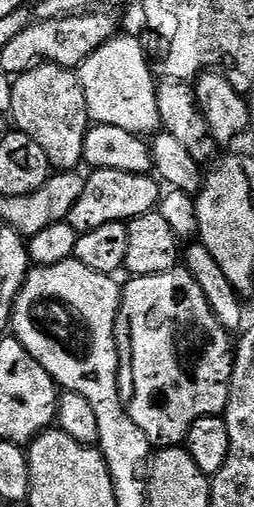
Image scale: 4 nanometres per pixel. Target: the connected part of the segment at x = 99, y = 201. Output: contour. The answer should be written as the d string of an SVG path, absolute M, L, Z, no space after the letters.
M94 169L85 177L83 195L79 197L79 203L71 207L67 220L80 235L87 231L95 231L95 227L103 227L103 223L128 223L139 215L154 212L160 206L162 198L163 185L156 176L131 171Z

